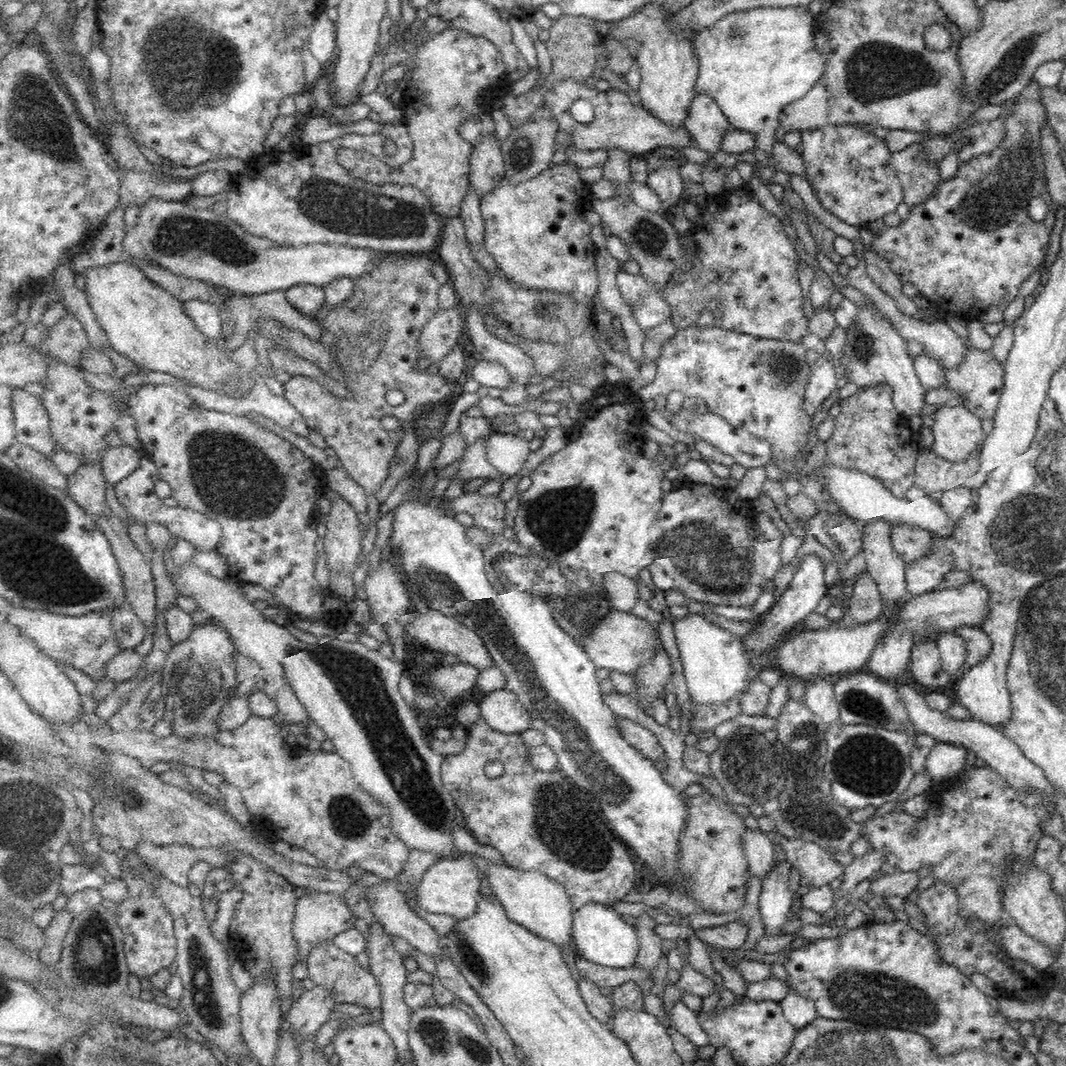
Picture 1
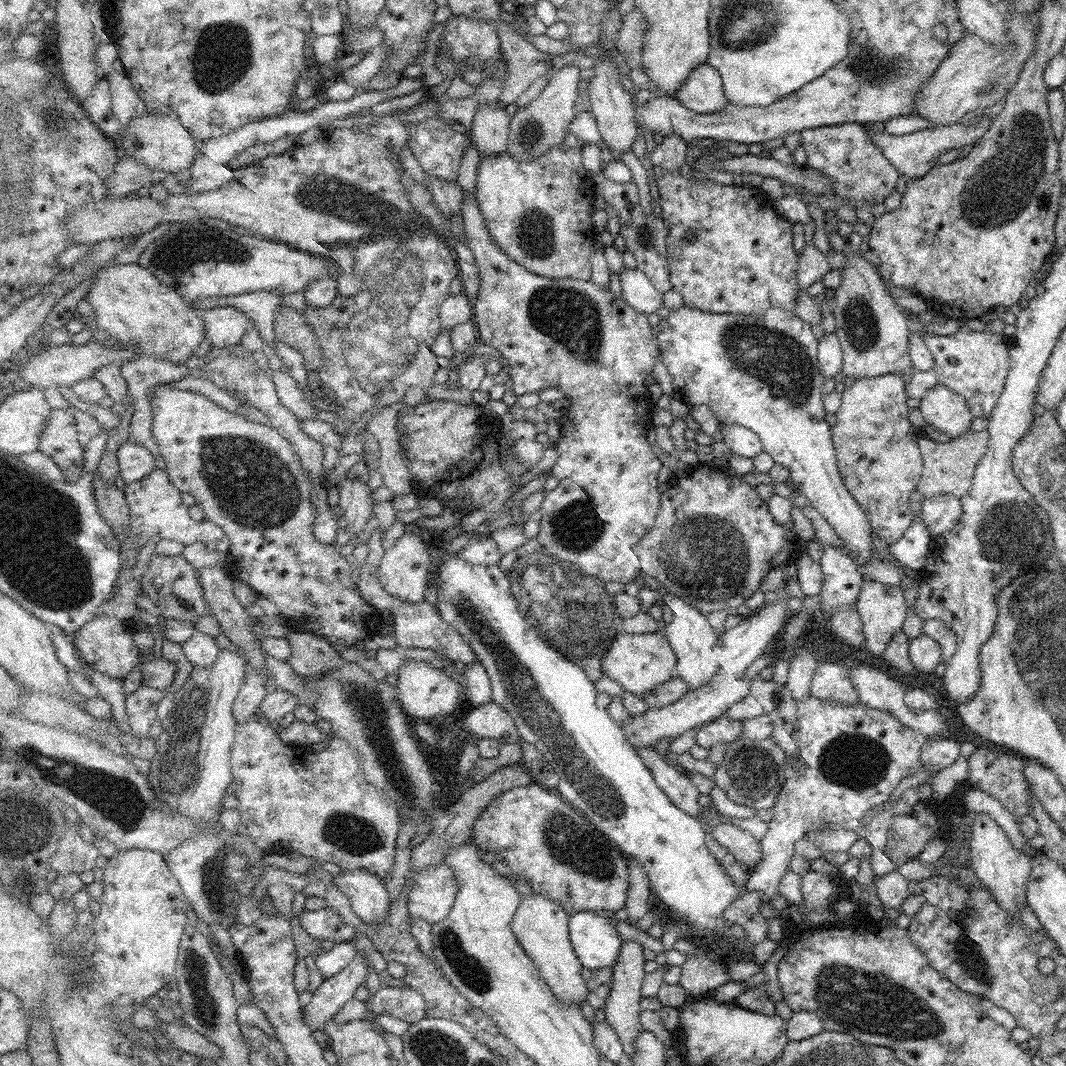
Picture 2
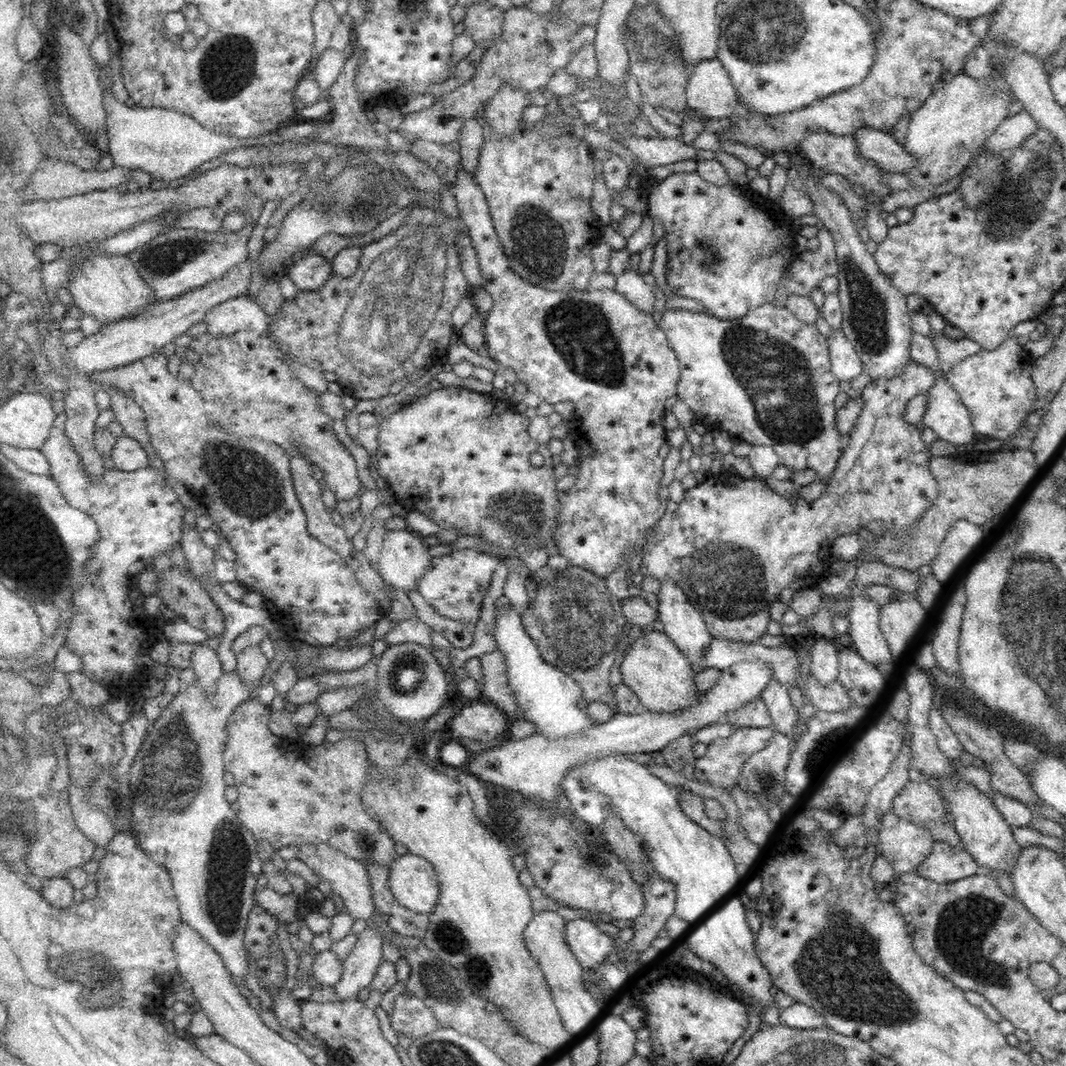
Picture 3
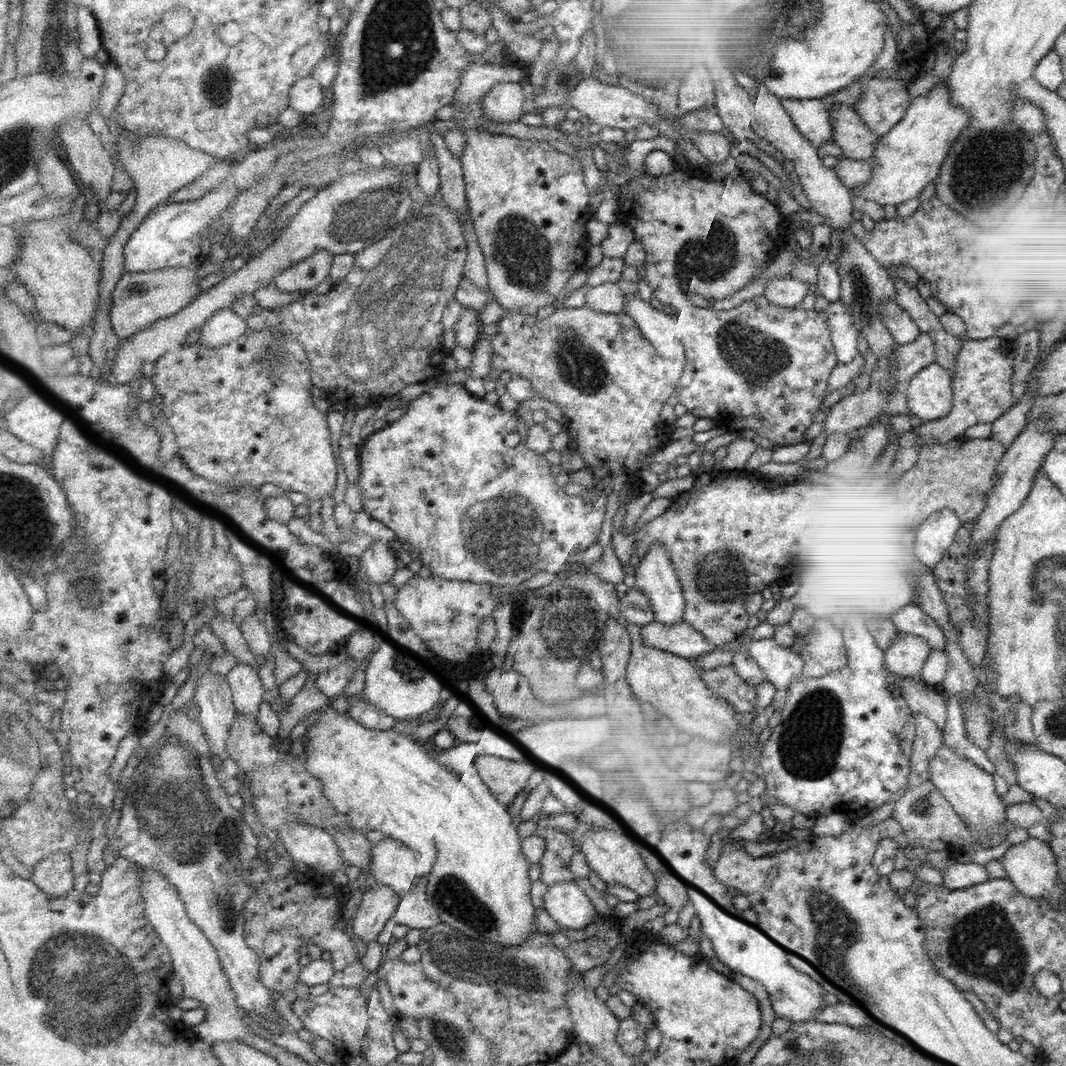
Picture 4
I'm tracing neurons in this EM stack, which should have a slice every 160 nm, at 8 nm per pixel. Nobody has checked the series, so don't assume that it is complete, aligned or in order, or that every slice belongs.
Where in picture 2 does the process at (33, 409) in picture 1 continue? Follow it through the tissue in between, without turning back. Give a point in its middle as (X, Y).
(60, 442)

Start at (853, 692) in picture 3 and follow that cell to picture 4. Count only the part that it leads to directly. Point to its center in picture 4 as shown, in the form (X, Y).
(822, 650)

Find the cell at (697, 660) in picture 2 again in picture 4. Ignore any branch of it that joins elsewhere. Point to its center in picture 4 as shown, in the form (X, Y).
(656, 576)

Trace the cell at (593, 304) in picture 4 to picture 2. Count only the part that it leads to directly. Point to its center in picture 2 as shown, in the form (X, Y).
(638, 289)

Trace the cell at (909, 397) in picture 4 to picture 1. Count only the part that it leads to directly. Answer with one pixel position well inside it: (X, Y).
(956, 433)

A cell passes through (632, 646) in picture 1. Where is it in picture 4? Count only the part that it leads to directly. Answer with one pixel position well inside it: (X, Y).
(674, 685)

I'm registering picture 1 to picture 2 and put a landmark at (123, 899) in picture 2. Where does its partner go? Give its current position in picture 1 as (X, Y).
(126, 889)

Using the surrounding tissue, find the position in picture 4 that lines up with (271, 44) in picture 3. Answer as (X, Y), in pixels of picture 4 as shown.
(261, 59)

